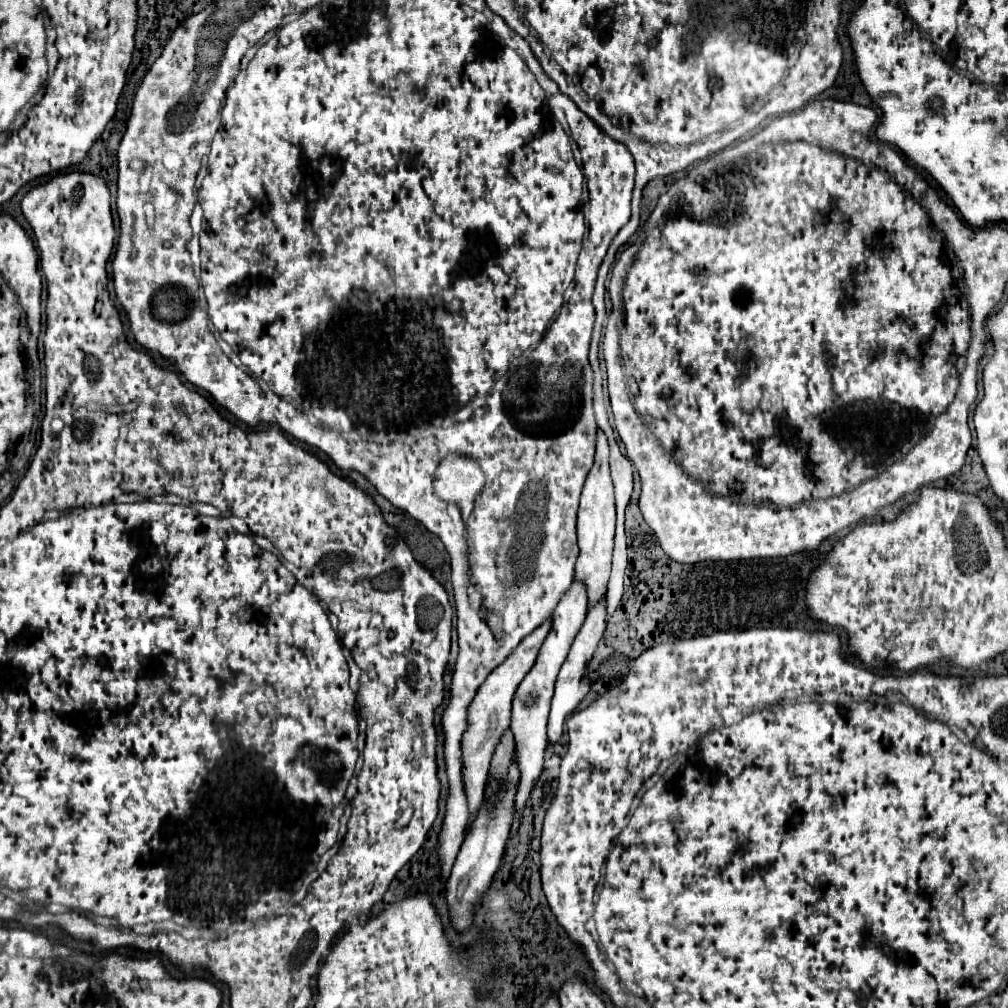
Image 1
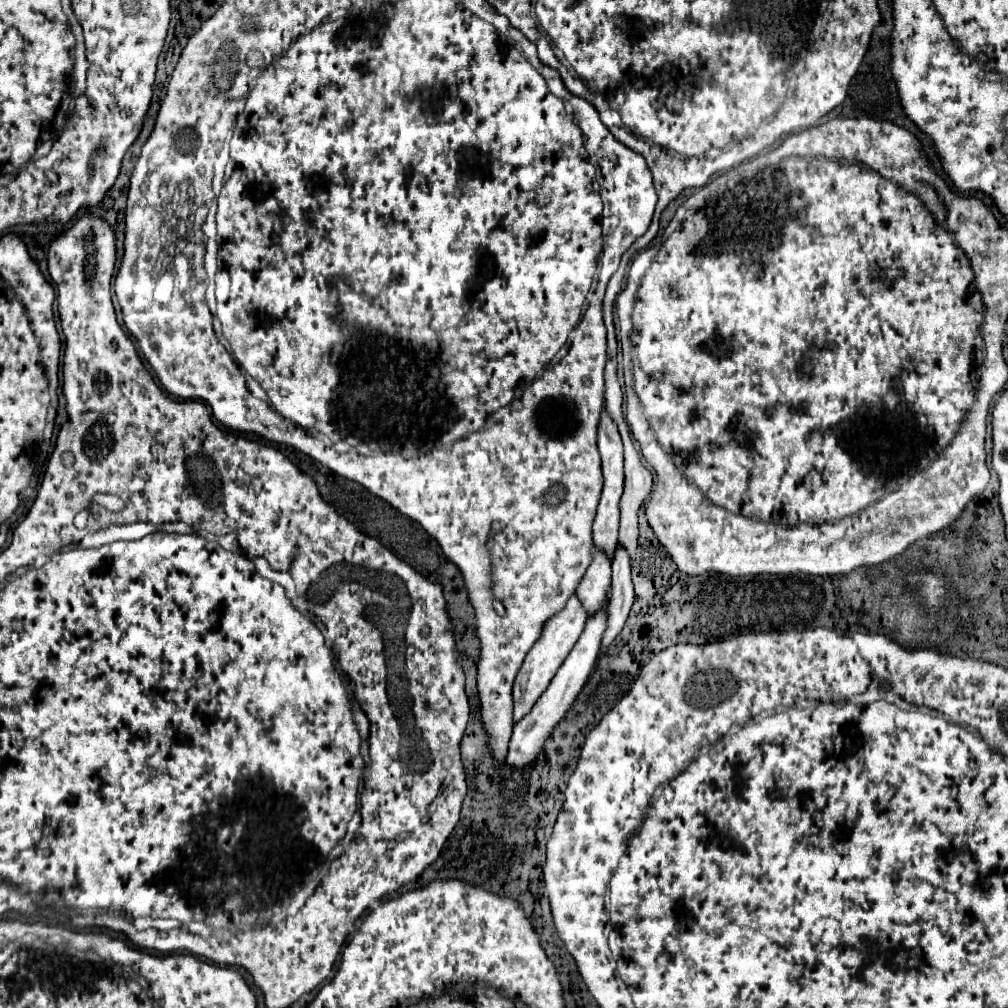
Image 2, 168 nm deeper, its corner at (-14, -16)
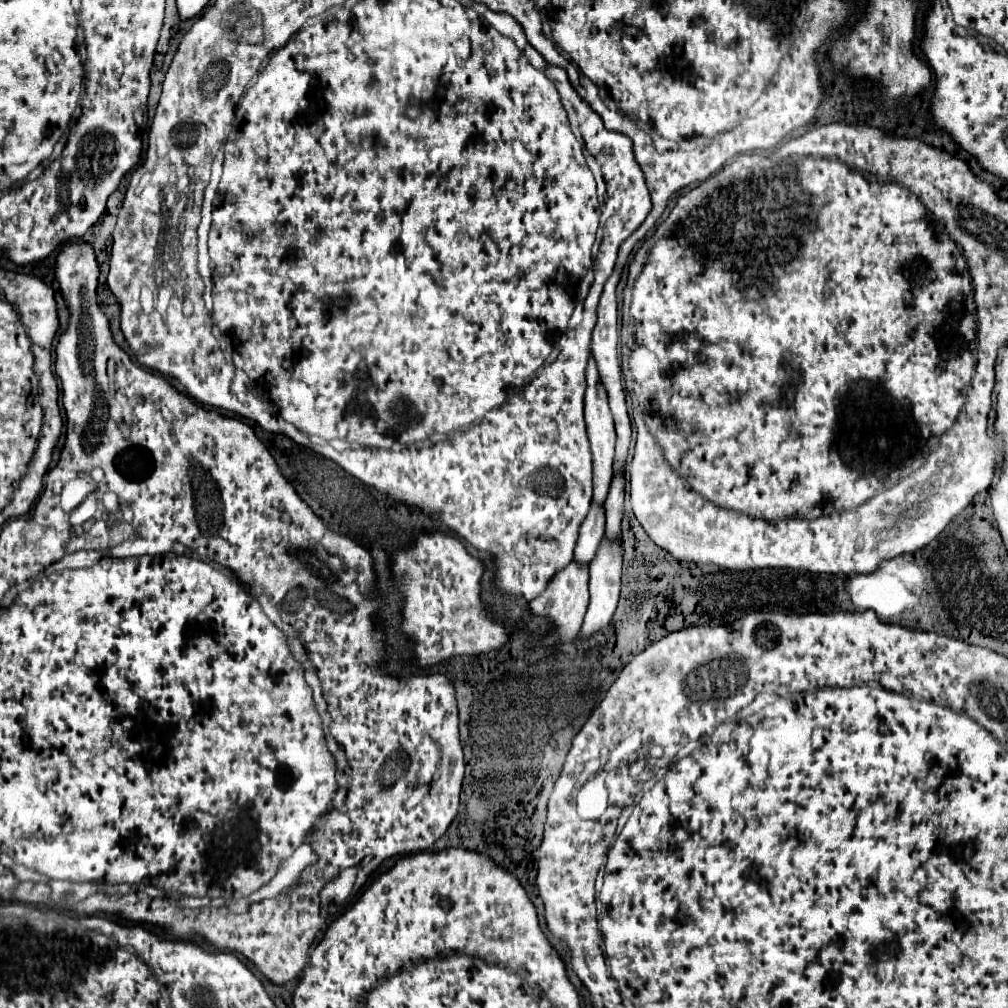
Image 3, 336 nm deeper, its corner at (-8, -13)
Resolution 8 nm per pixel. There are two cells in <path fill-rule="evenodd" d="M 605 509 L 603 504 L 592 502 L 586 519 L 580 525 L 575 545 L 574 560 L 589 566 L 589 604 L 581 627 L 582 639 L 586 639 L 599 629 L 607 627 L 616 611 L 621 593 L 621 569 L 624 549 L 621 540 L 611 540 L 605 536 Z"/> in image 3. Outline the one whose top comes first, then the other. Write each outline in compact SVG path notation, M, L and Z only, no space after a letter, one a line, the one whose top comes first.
M592 502L586 519L580 525L575 545L574 560L589 565L597 553L600 540L605 536L605 509L603 504Z
M602 537L597 553L589 566L589 604L581 627L582 639L586 639L599 629L607 627L616 611L621 593L621 569L623 567L624 549L621 540Z

